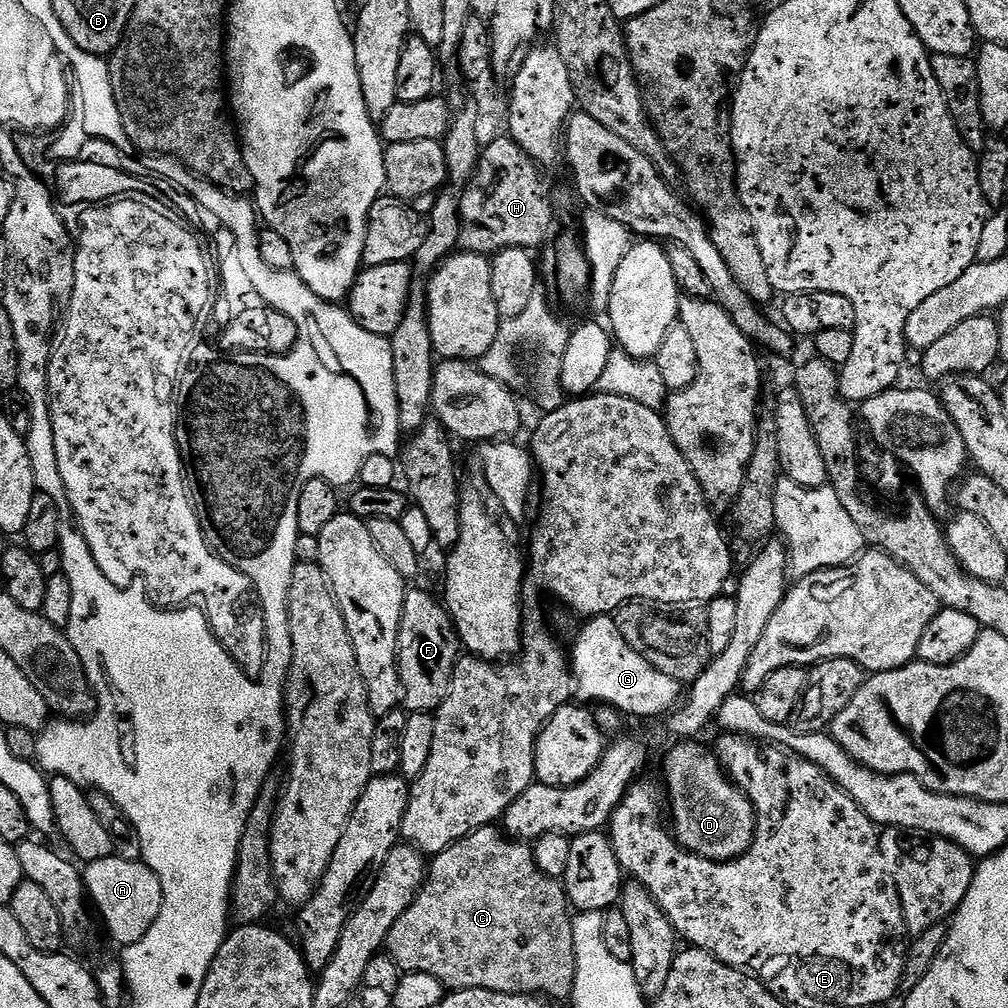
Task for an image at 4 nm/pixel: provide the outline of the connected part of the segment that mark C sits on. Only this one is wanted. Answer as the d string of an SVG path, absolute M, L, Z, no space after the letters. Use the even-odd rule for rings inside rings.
M489 826L479 828L462 838L457 844L451 844L446 850L435 853L431 857L430 867L426 872L426 879L420 892L414 898L414 902L394 922L394 926L388 935L386 945L387 955L398 962L401 973L417 972L418 974L434 974L438 982L442 982L445 989L461 992L462 990L494 990L502 994L522 994L523 996L543 996L549 1001L567 1001L574 990L576 978L576 955L574 954L574 930L572 918L574 912L568 902L568 896L564 893L564 885L555 876L548 876L536 864L536 853L531 843L517 840L505 834L499 827Z

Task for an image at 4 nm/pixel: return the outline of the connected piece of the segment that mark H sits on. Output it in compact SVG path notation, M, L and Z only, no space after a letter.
M504 136L482 148L479 165L460 199L460 248L491 257L507 248L537 250L548 240L556 224L556 208L552 205L552 192L544 181L545 173L539 164L518 146L515 140Z

